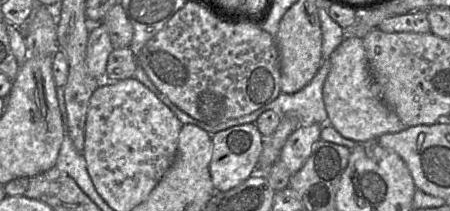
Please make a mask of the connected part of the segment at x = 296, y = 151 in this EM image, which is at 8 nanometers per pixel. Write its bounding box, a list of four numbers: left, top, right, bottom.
[279,126,321,174]

